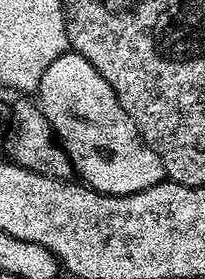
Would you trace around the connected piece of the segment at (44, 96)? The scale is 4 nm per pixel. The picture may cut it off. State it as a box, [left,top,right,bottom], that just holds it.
[36,51,166,197]

